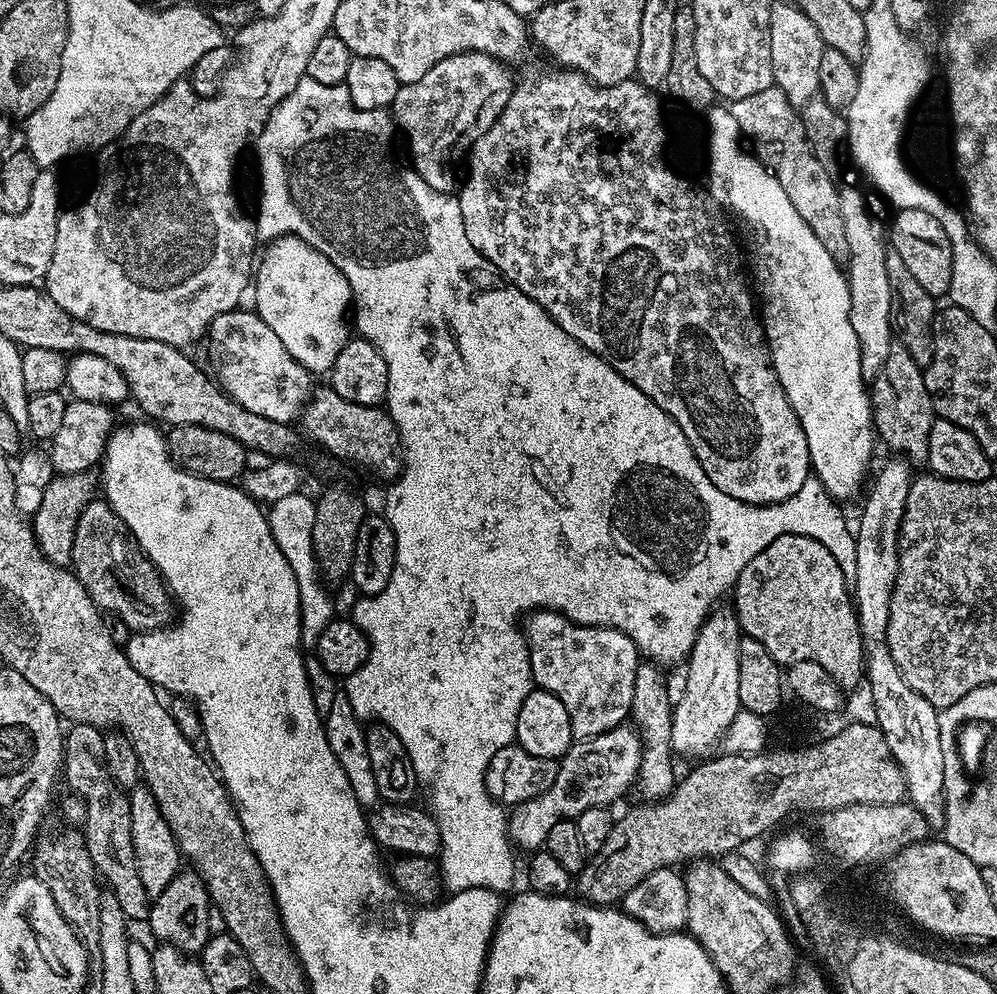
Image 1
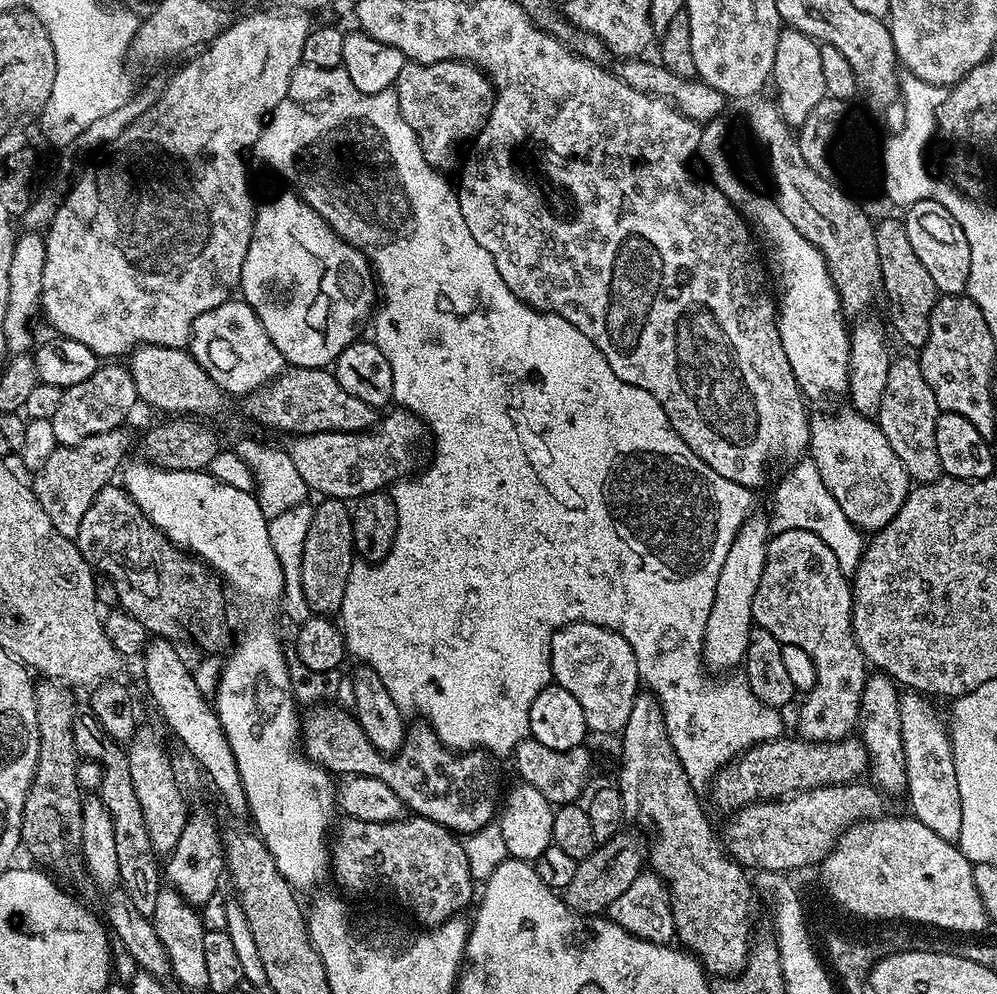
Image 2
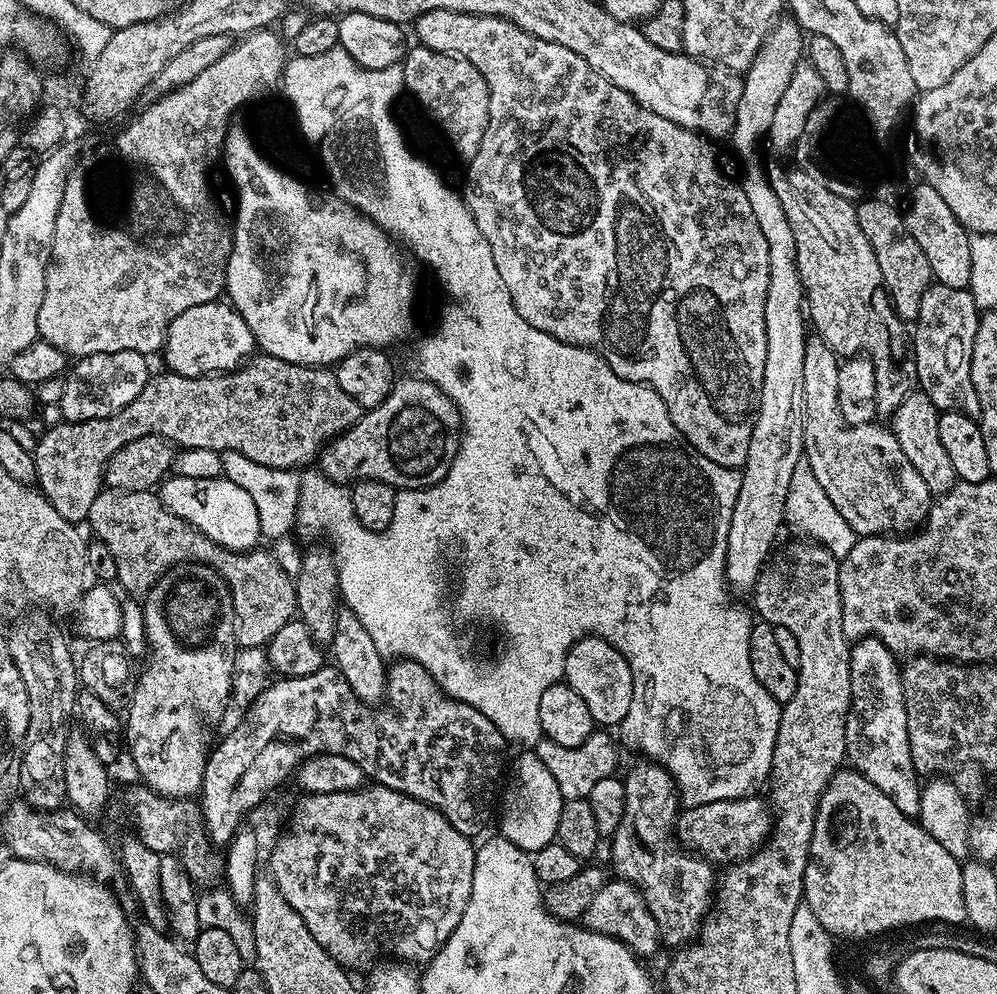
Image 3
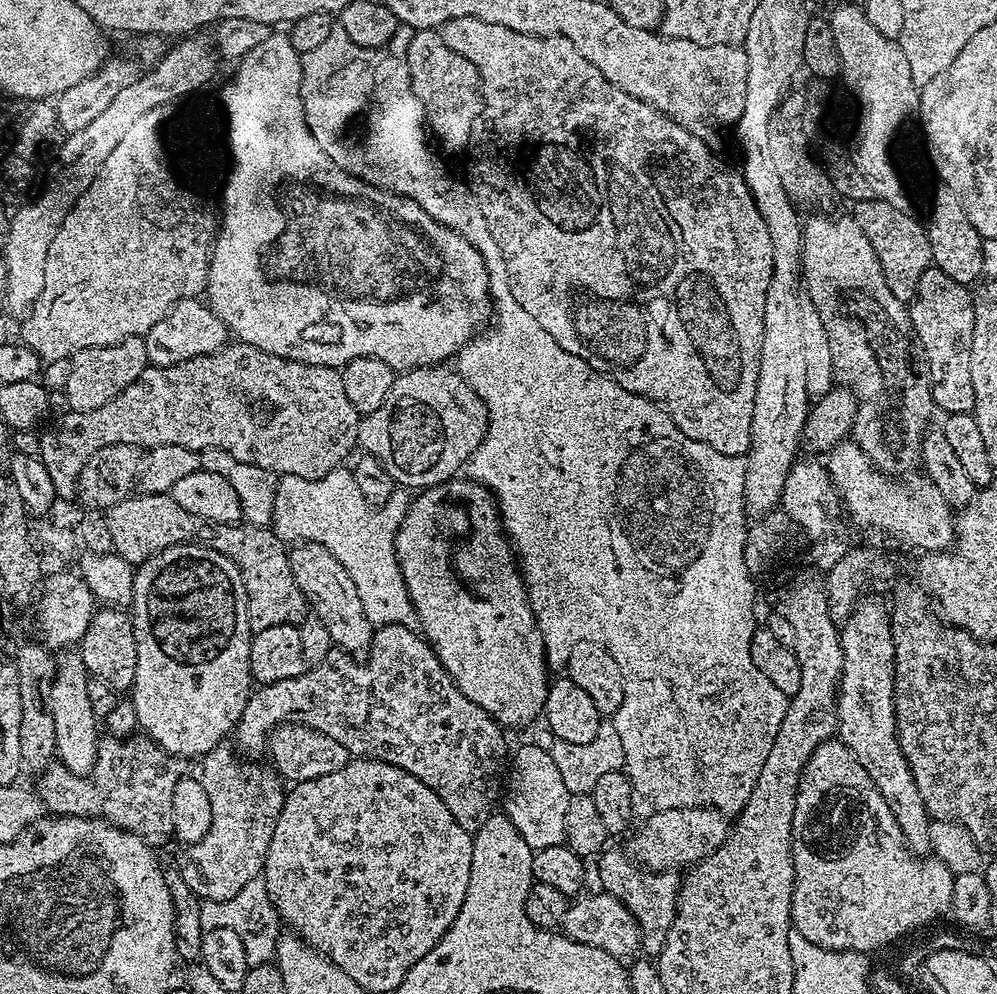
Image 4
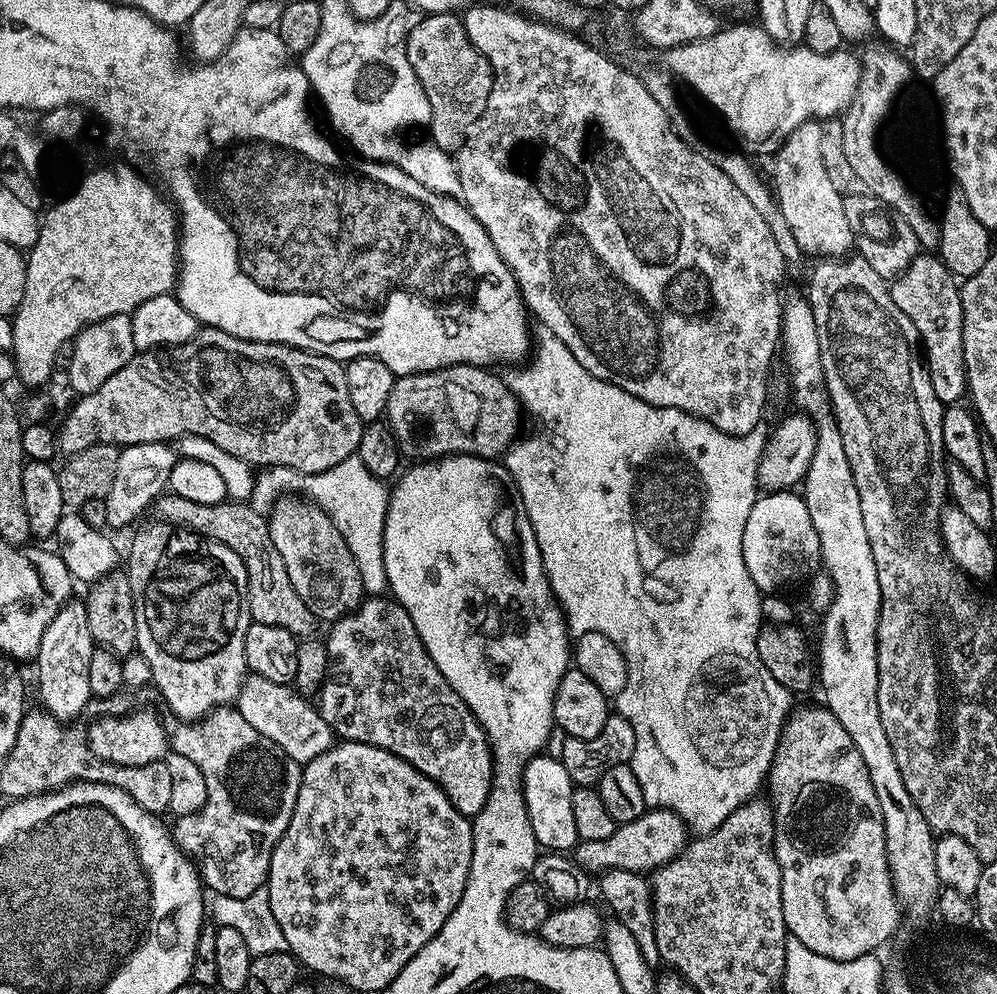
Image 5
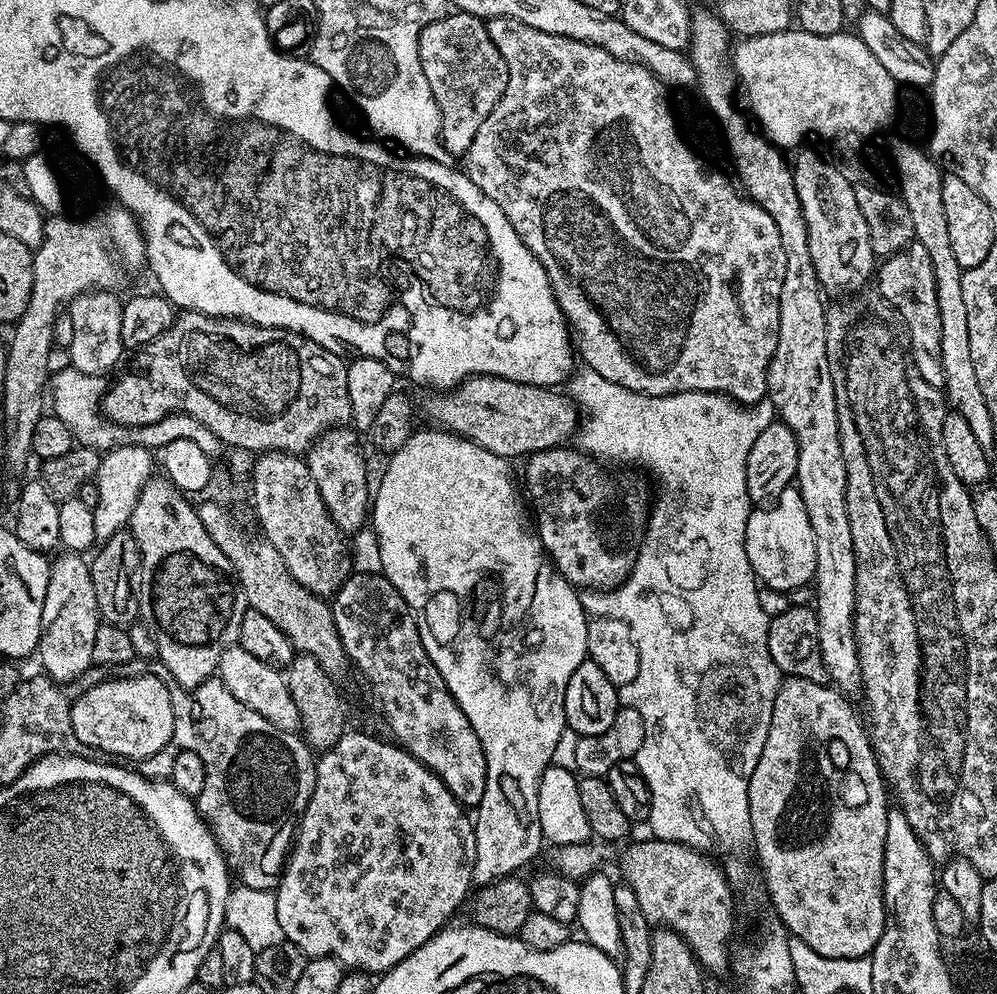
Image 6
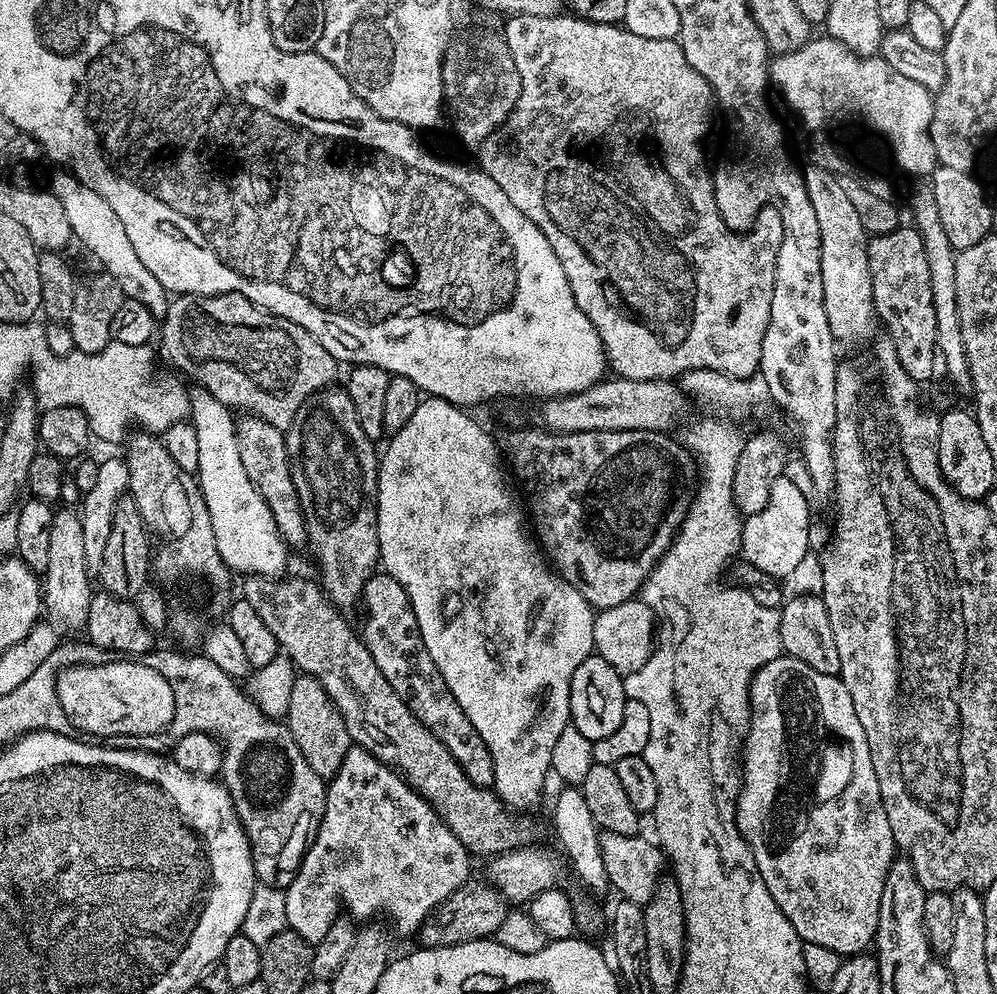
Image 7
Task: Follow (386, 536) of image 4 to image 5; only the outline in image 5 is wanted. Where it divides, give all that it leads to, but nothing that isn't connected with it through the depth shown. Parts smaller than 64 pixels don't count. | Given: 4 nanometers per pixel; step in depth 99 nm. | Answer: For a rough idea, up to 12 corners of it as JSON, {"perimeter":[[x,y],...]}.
{"perimeter":[[358,454],[269,486],[261,507],[301,488],[338,526],[365,593],[389,591],[389,485]]}

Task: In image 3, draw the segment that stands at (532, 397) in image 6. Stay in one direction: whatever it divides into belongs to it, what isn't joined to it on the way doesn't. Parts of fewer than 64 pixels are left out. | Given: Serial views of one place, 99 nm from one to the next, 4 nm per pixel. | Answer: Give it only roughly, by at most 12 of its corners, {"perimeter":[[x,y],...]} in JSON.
{"perimeter":[[397,379],[318,457],[341,486],[437,484],[460,412],[428,380]]}

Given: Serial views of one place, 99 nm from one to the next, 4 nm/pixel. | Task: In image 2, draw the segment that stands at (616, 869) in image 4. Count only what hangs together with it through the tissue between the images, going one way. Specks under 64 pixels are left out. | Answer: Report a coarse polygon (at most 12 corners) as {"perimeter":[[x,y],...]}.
{"perimeter":[[654,693],[620,744],[624,818],[715,977],[750,951],[754,888],[712,833]]}

